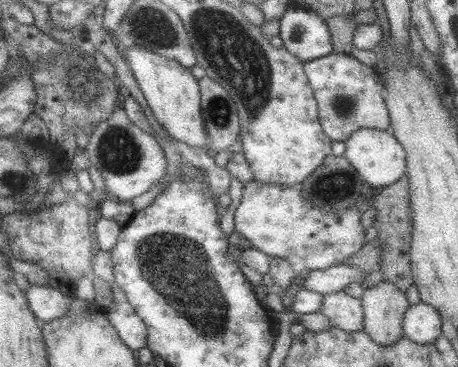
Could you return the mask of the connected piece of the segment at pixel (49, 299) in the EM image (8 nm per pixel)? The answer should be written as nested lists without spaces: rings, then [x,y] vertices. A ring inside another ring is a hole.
[[[51,285],[25,286],[30,301],[29,307],[35,313],[35,317],[37,317],[42,328],[55,322],[55,320],[65,318],[69,314],[71,303],[74,302],[73,295],[67,295]]]

